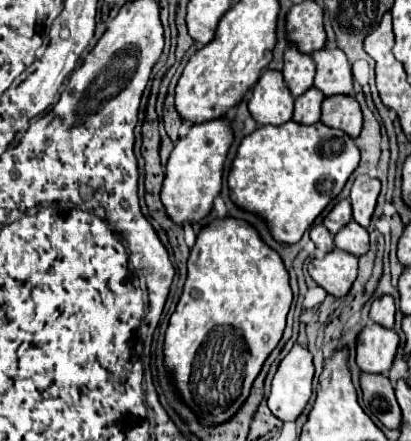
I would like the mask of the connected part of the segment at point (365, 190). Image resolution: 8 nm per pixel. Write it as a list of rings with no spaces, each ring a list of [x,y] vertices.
[[[359,175],[355,179],[351,187],[351,205],[353,205],[353,219],[361,227],[369,227],[379,191],[381,191],[379,179],[371,179],[369,175]]]

